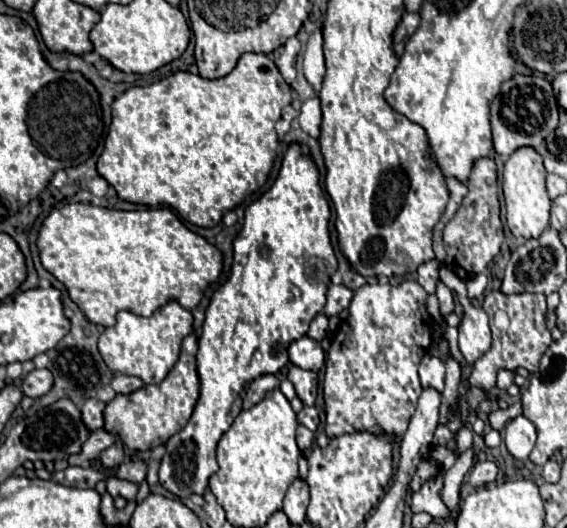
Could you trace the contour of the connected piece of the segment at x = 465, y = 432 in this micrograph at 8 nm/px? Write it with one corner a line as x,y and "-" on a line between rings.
463,426
463,428
459,430
457,450
455,450
455,454
457,454
457,456
459,456
459,454
463,454
467,448
471,448
471,444
473,444
473,430
471,430
471,428
467,428
467,426

